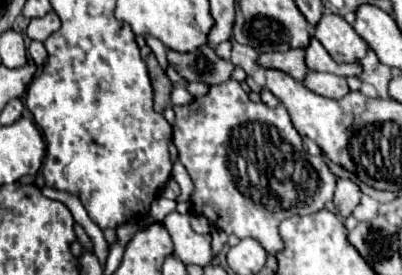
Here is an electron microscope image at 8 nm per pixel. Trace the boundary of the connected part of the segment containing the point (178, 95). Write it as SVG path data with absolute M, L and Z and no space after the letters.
M175 86L175 88L173 88L171 102L173 102L175 106L185 106L185 104L189 104L191 100L193 100L193 96L187 92L187 88L181 88L181 86Z

